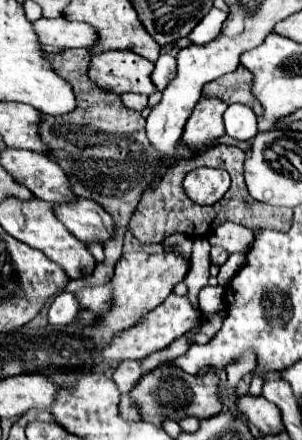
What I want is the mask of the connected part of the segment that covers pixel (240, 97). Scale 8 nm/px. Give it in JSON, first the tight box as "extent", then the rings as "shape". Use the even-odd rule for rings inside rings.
{"extent":[203,66,263,116],"shape":[[[239,66],[235,72],[227,74],[227,76],[221,76],[213,82],[209,82],[205,88],[203,88],[203,94],[209,94],[209,96],[217,96],[221,100],[225,100],[227,104],[245,104],[249,108],[253,108],[253,112],[257,116],[261,116],[263,108],[261,104],[255,100],[255,96],[251,94],[251,72],[245,70],[243,66]]]}

